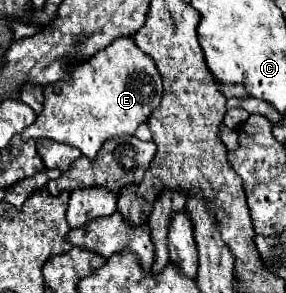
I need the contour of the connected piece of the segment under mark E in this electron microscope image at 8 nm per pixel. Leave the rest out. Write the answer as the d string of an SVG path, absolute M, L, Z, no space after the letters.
M121 37L119 41L113 41L111 45L107 45L107 49L95 53L95 57L83 61L81 65L75 65L71 73L73 73L71 81L57 81L55 85L45 85L43 111L37 115L37 121L27 131L21 133L23 141L41 139L41 137L53 139L57 143L77 147L81 155L93 159L107 139L117 135L133 135L137 127L145 123L151 111L157 109L161 103L161 93L163 93L161 75L153 59L149 55L143 55L131 37Z

